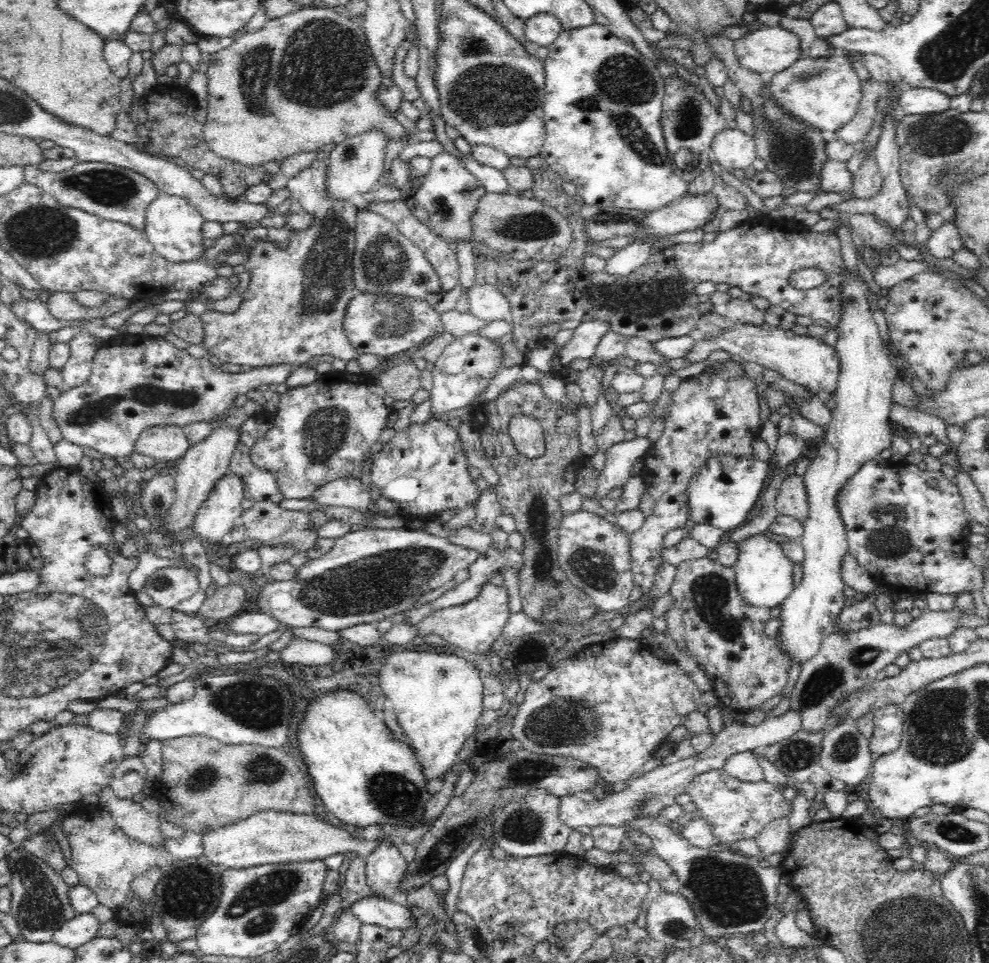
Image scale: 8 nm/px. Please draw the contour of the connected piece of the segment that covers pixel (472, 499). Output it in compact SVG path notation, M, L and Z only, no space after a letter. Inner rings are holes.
M440 419L410 424L373 454L371 479L377 497L398 504L398 515L404 520L428 523L448 510L464 510L474 505L481 491L470 477L468 459L457 430Z

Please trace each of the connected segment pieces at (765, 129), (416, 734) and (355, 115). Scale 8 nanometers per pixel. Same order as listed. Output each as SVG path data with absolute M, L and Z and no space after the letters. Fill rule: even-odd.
M764 77L766 86L762 92L763 107L759 110L759 115L752 115L753 123L755 124L755 135L753 136L757 157L765 162L765 170L769 170L780 177L783 188L786 192L812 192L812 194L820 194L820 172L822 166L829 160L829 155L826 151L827 142L822 137L822 131L810 127L810 124L794 119L794 115L786 113L786 109L782 105L776 103L770 93L767 92L767 82L769 79Z
M407 647L402 648L394 648L387 652L387 662L382 666L379 674L378 674L378 688L383 691L385 697L390 698L393 702L393 710L395 711L395 715L397 716L397 721L399 725L402 727L402 730L407 735L407 742L413 748L415 752L416 758L422 767L423 775L426 780L434 780L434 778L440 778L442 774L448 772L454 763L458 762L458 752L462 750L462 746L464 746L464 742L466 742L466 738L468 736L472 736L475 734L476 726L478 725L479 719L481 718L481 714L483 711L483 679L479 678L479 673L476 672L476 667L470 663L467 659L463 657L458 657L457 655L447 654L446 652L438 653L438 652L427 652L427 651L410 651Z
M321 5L301 8L297 12L286 14L280 18L272 18L267 20L261 30L255 32L246 32L226 49L215 52L211 55L206 76L208 77L208 113L205 123L203 124L203 137L208 143L210 150L221 158L238 162L246 166L264 165L270 161L279 161L280 163L294 154L308 153L320 151L320 148L325 144L340 144L343 140L353 138L362 134L362 132L381 132L385 134L387 140L402 140L403 144L416 142L415 140L408 140L408 132L404 129L402 124L396 121L394 115L390 115L390 111L376 99L376 92L381 82L381 70L378 68L374 60L372 51L366 42L366 35L361 26L355 18L348 17L340 9L325 8Z

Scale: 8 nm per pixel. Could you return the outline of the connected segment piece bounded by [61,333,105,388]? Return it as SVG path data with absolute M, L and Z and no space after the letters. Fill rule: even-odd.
M80 333L67 343L71 353L61 372L63 381L71 388L76 388L91 376L94 356L105 342L99 342L98 337L90 333Z

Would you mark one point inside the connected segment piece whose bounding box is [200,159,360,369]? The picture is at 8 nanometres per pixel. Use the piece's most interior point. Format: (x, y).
(293, 309)

